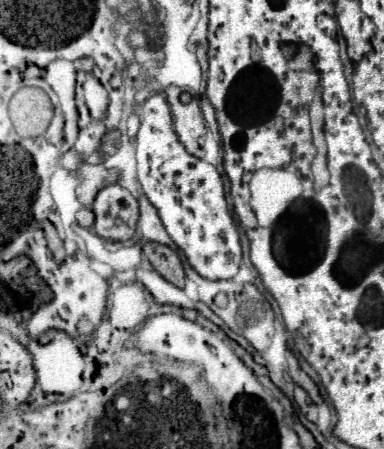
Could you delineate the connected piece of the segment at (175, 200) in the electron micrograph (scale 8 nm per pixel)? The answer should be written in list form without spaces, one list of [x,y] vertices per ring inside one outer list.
[[[154,94],[144,104],[142,124],[136,136],[136,160],[138,160],[138,184],[142,192],[152,202],[152,206],[158,210],[158,216],[166,232],[176,242],[176,246],[186,254],[190,266],[208,280],[234,278],[242,262],[242,246],[240,246],[240,234],[234,226],[234,220],[228,214],[228,202],[224,198],[222,178],[214,166],[186,152],[186,148],[182,146],[182,142],[178,140],[174,132],[172,108],[162,94]]]

